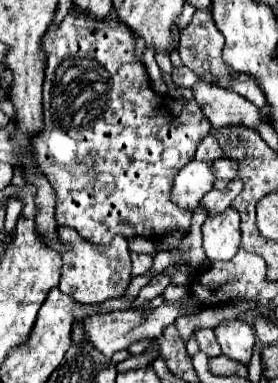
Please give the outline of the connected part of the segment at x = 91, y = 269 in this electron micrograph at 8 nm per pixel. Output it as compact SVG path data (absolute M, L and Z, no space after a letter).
M68 227L58 229L58 235L60 235L60 241L72 245L72 249L62 255L64 265L62 265L62 277L60 277L58 289L64 295L70 295L76 303L82 303L82 305L88 305L88 303L96 305L108 299L124 297L126 287L132 281L132 263L130 263L128 243L122 235L116 235L108 245L88 243L74 229L68 229Z

